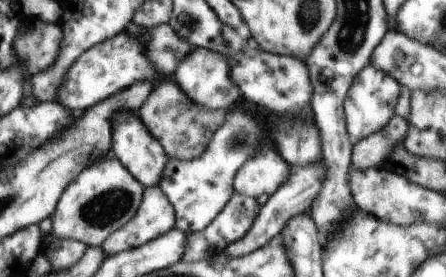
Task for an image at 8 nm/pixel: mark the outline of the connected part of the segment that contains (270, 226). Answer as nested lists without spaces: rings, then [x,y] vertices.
[[[314,164],[314,166],[308,166],[308,168],[304,168],[304,166],[294,166],[290,180],[280,186],[278,192],[276,192],[276,196],[272,196],[272,198],[262,206],[262,210],[260,210],[260,214],[258,214],[258,220],[254,222],[241,239],[229,244],[223,250],[222,254],[231,259],[237,259],[238,257],[246,256],[262,248],[265,244],[268,244],[269,240],[272,240],[276,235],[280,235],[289,220],[292,220],[295,216],[311,208],[316,194],[318,194],[320,188],[322,188],[324,172],[326,172],[326,170],[324,170],[322,164]]]

